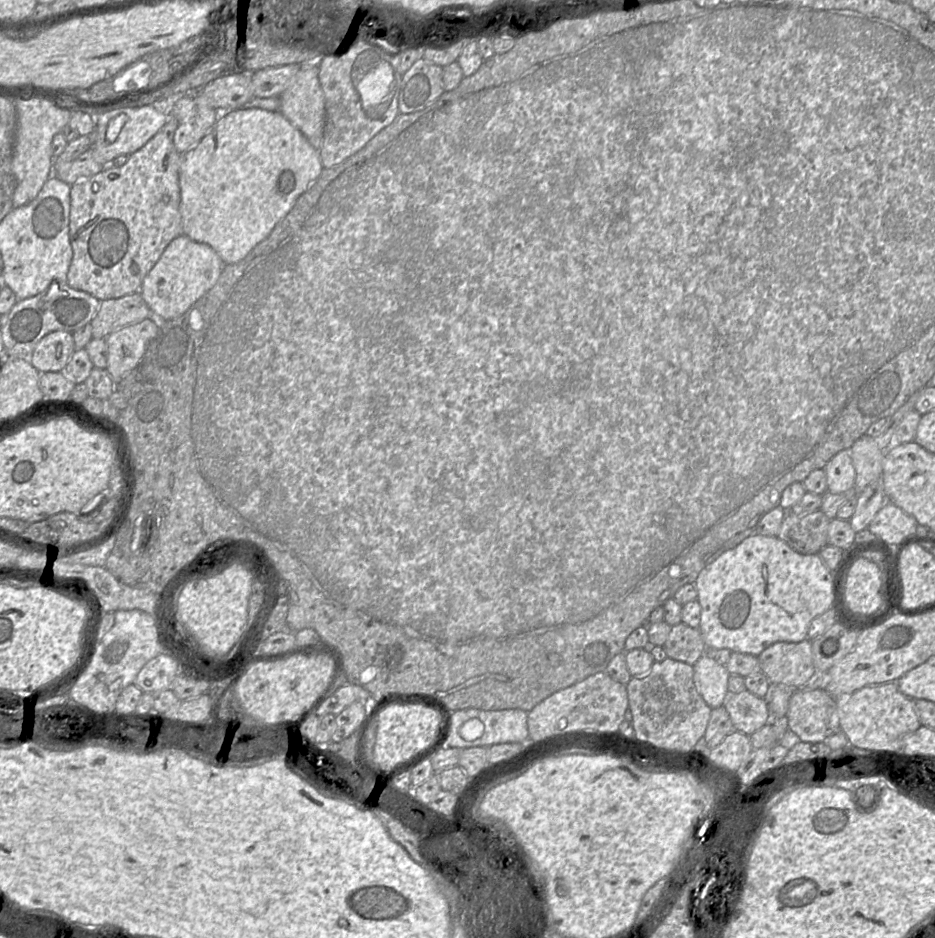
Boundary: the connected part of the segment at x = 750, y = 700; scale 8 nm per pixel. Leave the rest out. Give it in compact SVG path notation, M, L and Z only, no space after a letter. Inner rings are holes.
M749 691L729 695L723 705L736 731L752 735L770 722L770 712L765 699Z

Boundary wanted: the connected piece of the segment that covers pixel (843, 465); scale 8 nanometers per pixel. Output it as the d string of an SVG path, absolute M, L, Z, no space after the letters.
M842 450L834 455L824 467L827 478L827 491L850 493L854 490L855 468L850 452Z

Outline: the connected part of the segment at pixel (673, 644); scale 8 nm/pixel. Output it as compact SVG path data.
M684 622L672 626L663 648L667 657L692 666L707 650L700 630Z

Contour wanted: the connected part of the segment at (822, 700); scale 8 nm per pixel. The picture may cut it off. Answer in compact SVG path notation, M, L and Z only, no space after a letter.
M820 686L796 688L787 712L791 737L802 742L819 743L840 731L834 697Z

